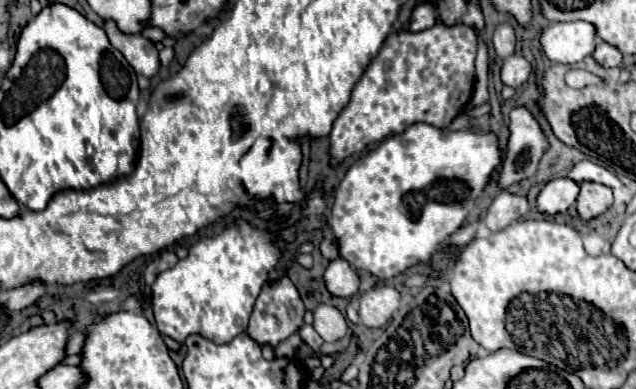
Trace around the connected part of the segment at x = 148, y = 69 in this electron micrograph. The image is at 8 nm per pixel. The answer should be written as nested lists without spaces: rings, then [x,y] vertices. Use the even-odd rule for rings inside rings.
[[[105,22],[105,32],[111,44],[125,56],[137,74],[151,78],[159,72],[157,48],[151,40],[143,38],[141,34],[123,34],[117,30],[115,22]]]

